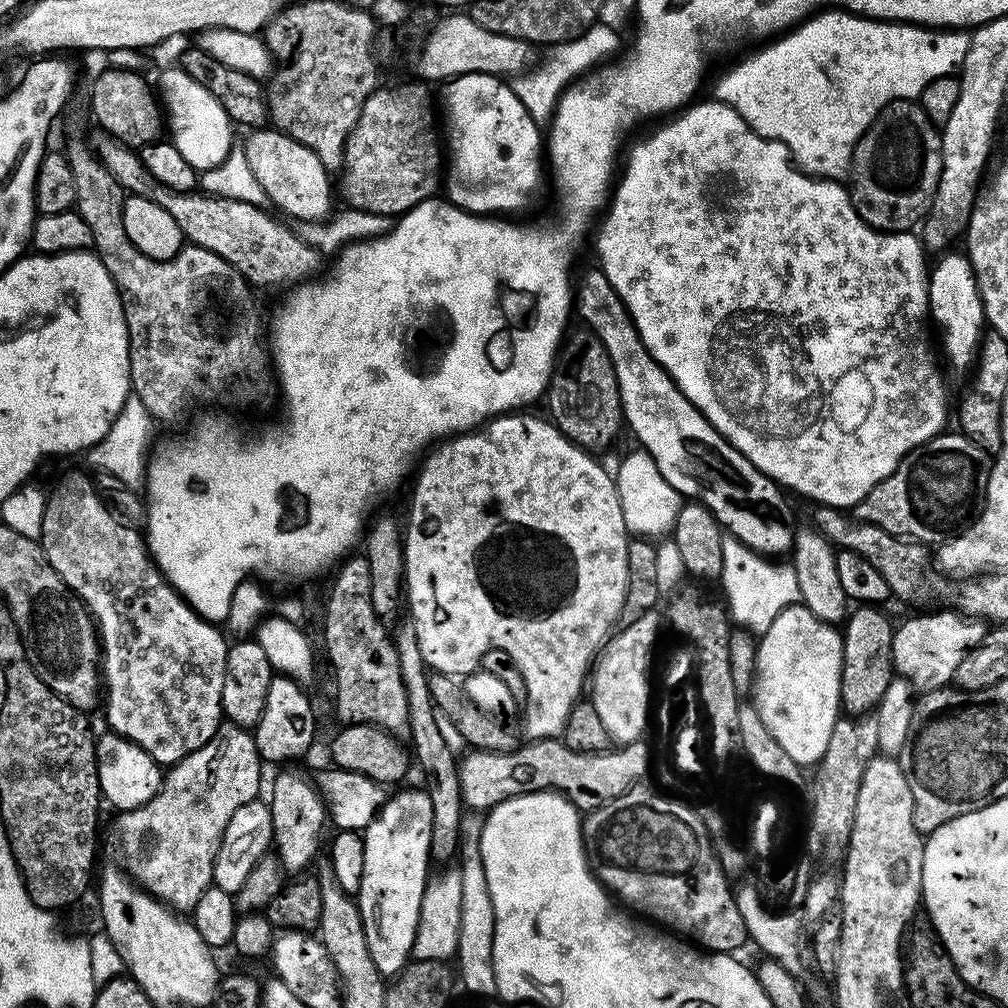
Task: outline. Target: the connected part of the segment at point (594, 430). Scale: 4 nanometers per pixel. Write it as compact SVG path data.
M591 330L576 332L563 341L559 349L559 363L555 365L546 389L546 401L552 411L551 423L563 436L585 450L604 448L620 432L624 410L620 406L618 378L614 362L606 346Z

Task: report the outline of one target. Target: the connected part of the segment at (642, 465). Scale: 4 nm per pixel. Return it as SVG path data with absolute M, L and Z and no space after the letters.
M635 450L620 464L620 473L615 473L616 489L622 502L622 514L626 518L626 526L629 533L640 538L652 538L648 536L660 536L673 531L676 523L676 515L682 507L681 493L658 470L651 456L643 450Z

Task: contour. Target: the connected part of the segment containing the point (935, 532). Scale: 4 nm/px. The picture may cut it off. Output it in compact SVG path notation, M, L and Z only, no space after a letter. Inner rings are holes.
M962 434L948 435L934 436L925 444L919 444L912 451L912 464L906 464L904 484L910 484L910 502L914 506L912 510L916 510L914 520L933 538L939 538L951 528L959 529L977 511L988 484L989 453Z

